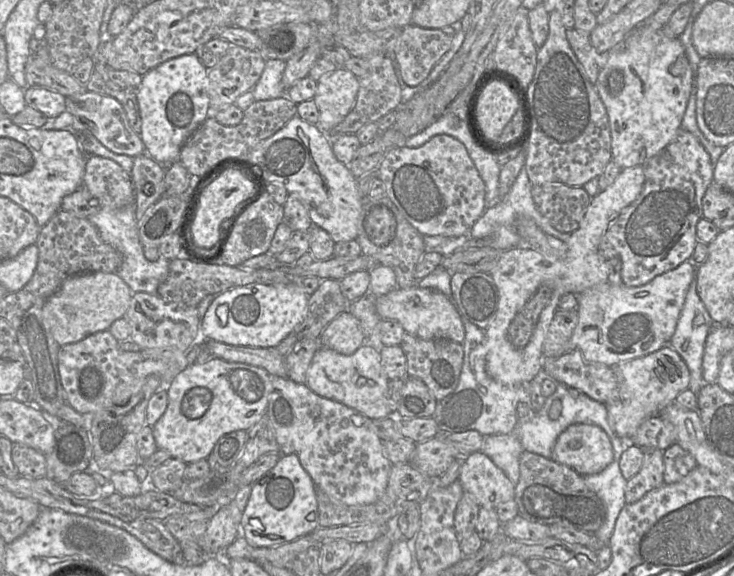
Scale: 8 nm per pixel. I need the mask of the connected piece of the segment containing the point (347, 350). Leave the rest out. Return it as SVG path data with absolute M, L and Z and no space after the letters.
M350 311L339 314L321 333L321 346L343 355L352 355L365 342L361 324Z

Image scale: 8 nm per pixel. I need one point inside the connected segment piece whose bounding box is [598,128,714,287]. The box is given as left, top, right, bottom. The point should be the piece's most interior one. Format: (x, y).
(657, 232)

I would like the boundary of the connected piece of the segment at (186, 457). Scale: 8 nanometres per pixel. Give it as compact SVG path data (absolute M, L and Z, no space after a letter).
M217 357L204 364L187 366L170 384L167 390L167 409L152 426L157 448L167 451L172 458L186 464L207 459L222 436L237 430L249 430L267 414L268 398L272 390L271 379L272 376L261 367L228 362Z

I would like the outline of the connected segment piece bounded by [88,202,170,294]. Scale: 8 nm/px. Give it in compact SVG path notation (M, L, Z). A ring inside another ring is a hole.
M135 202L120 209L101 208L97 213L88 217L88 220L96 227L101 239L121 254L122 265L116 274L123 279L132 293L157 294L158 286L168 275L170 261L160 257L157 261L151 262L145 258L135 217Z

